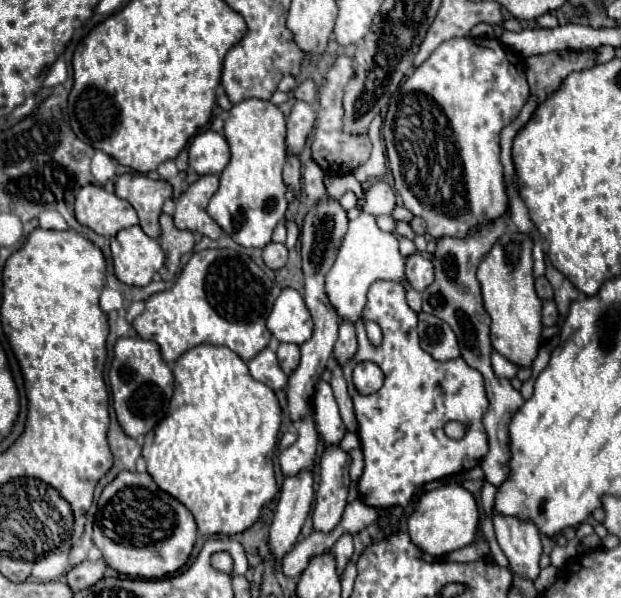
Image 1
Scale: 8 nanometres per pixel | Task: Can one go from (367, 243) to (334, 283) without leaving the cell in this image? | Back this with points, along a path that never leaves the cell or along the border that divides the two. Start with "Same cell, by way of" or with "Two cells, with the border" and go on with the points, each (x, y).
Same cell, by way of (337, 288)

